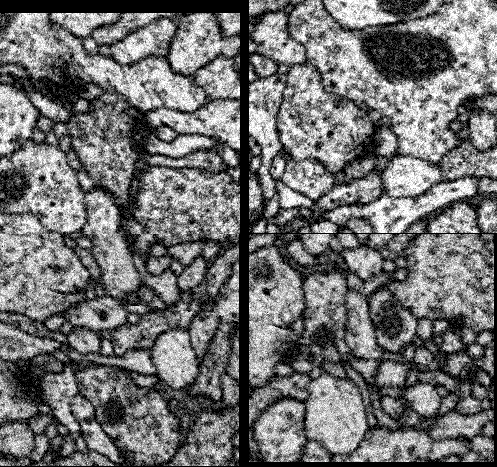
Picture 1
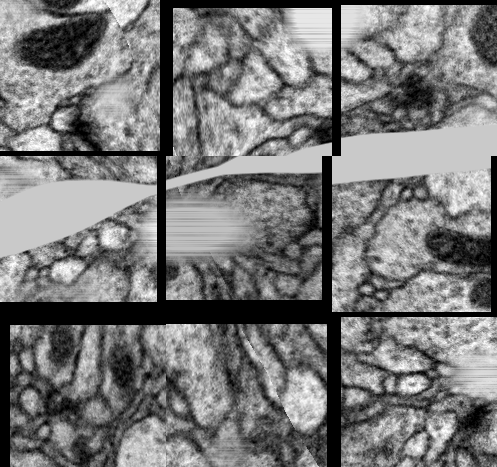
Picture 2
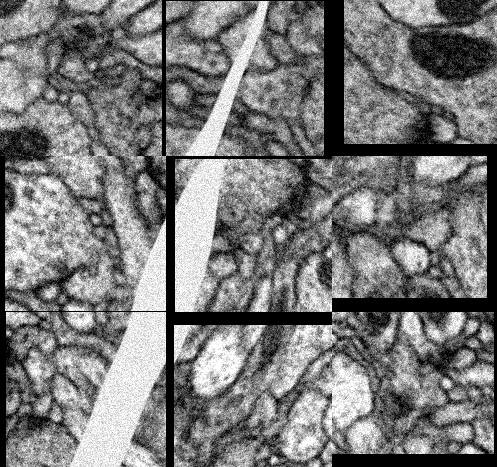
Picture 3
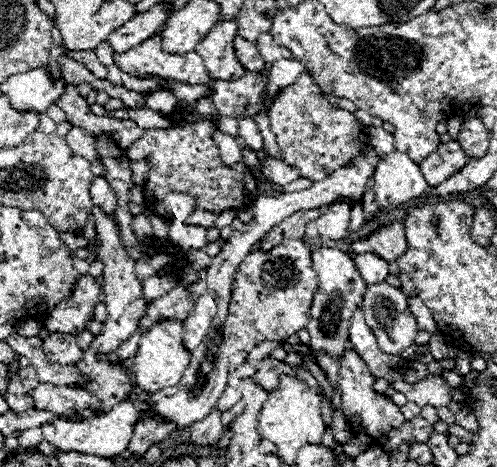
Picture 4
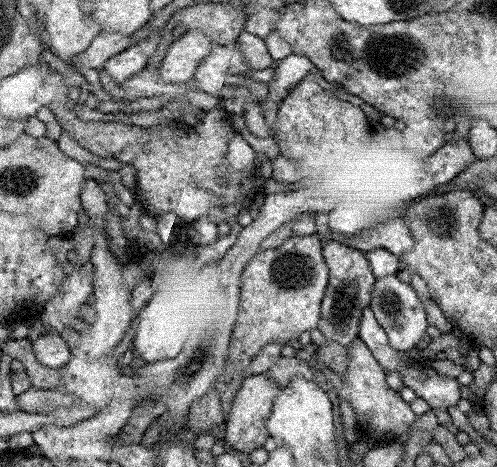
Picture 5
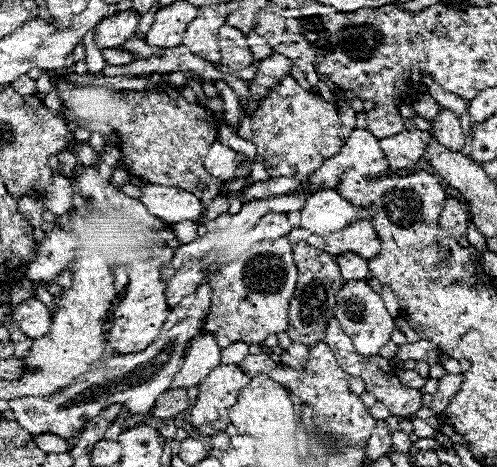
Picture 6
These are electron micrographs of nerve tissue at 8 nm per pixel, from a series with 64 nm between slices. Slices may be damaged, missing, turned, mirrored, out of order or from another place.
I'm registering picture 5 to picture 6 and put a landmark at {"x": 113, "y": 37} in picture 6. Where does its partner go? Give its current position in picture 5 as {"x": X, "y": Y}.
{"x": 119, "y": 75}

